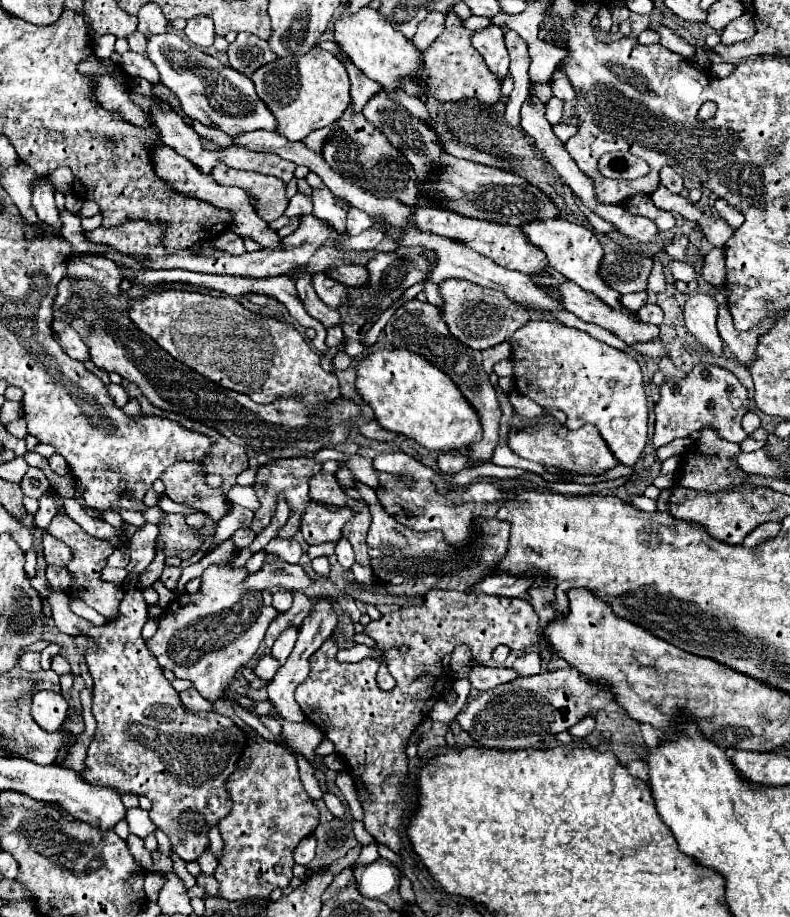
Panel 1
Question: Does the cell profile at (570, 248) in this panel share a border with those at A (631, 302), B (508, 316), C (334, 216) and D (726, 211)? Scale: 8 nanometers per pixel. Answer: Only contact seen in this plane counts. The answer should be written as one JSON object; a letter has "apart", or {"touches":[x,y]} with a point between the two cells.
{"A":{"touches":[622,304]},"B":"apart","C":"apart","D":"apart"}

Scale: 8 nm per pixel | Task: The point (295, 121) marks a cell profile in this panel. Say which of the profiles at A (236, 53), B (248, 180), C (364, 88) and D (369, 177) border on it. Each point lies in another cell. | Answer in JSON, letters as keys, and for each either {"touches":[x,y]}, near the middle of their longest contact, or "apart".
{"A":{"touches":[262,66]},"B":"apart","C":{"touches":[346,74]},"D":{"touches":[343,112]}}

